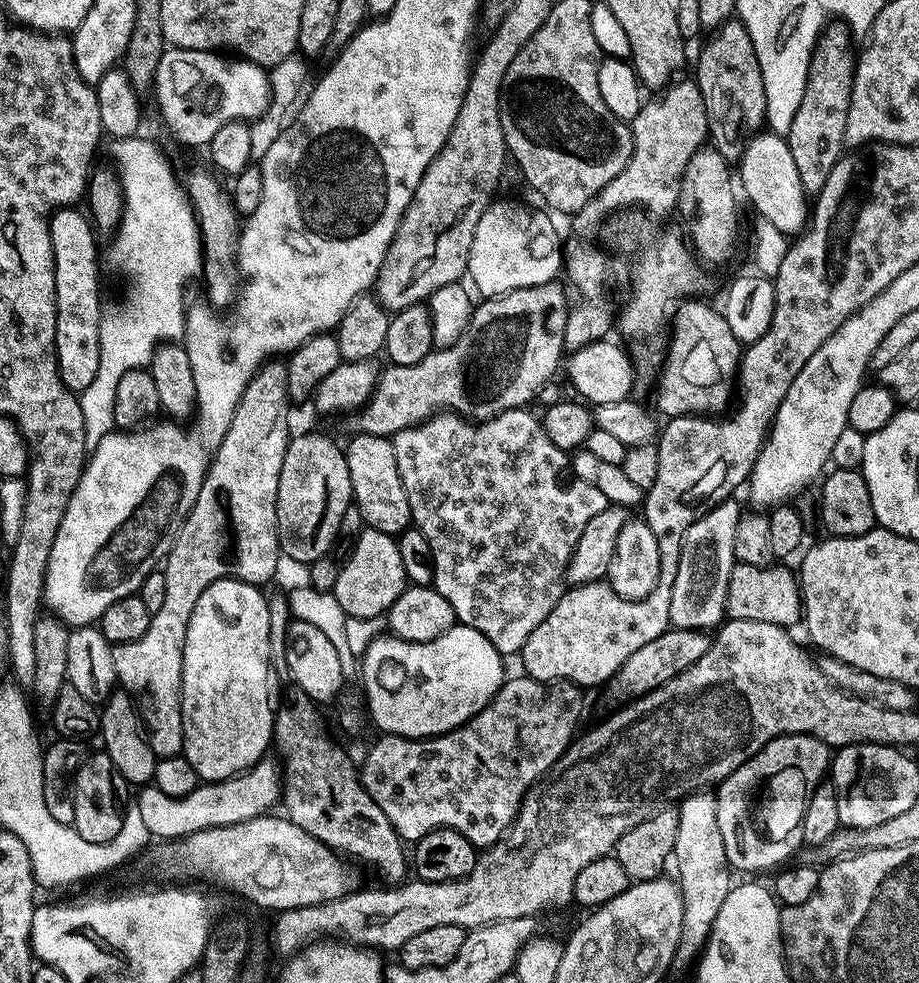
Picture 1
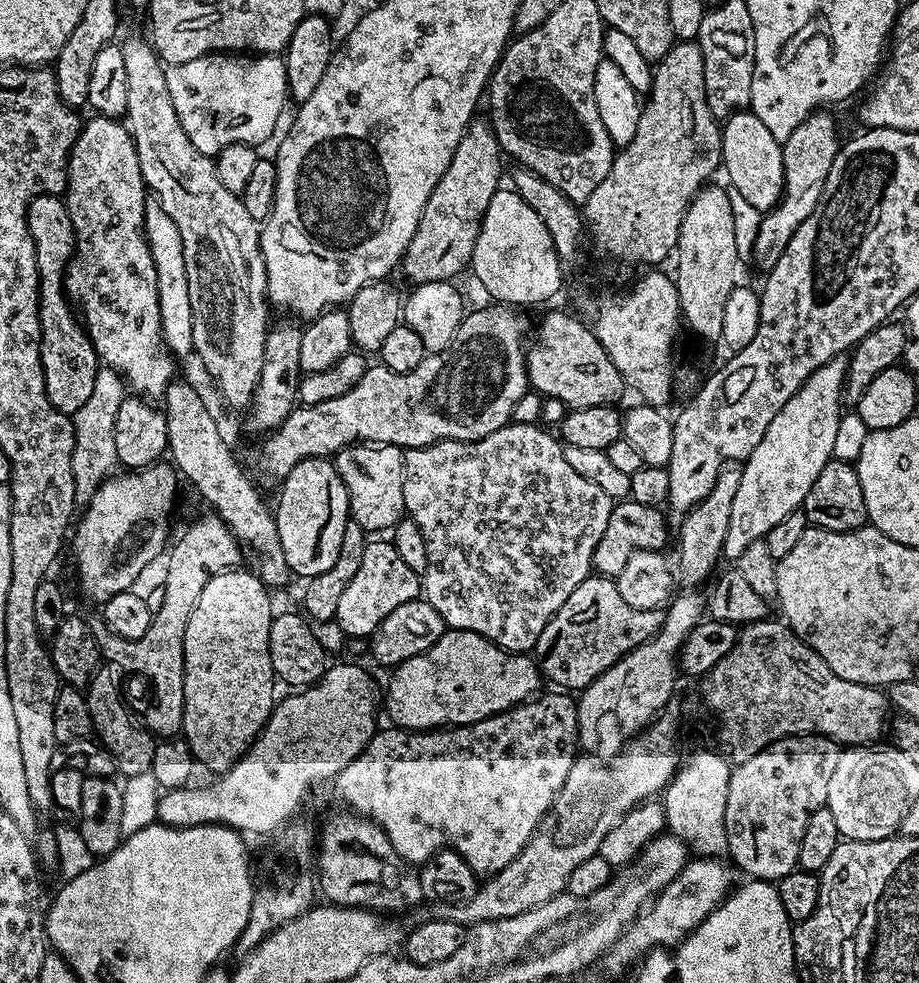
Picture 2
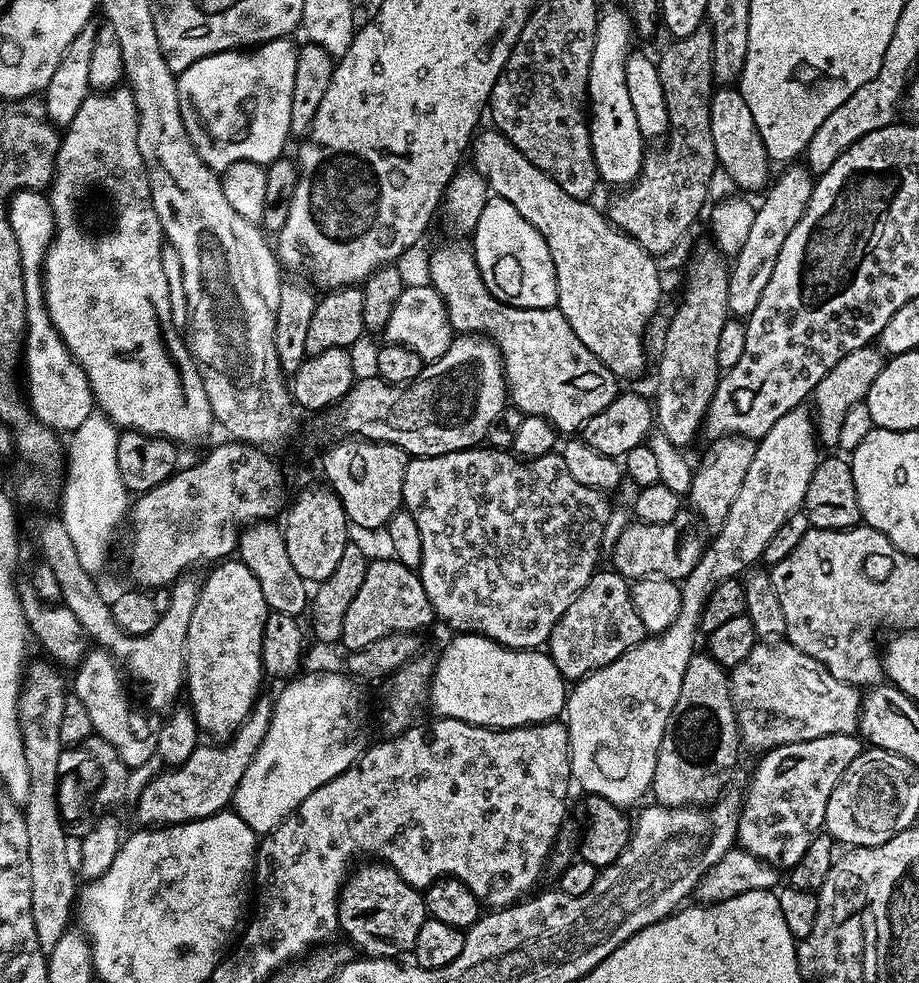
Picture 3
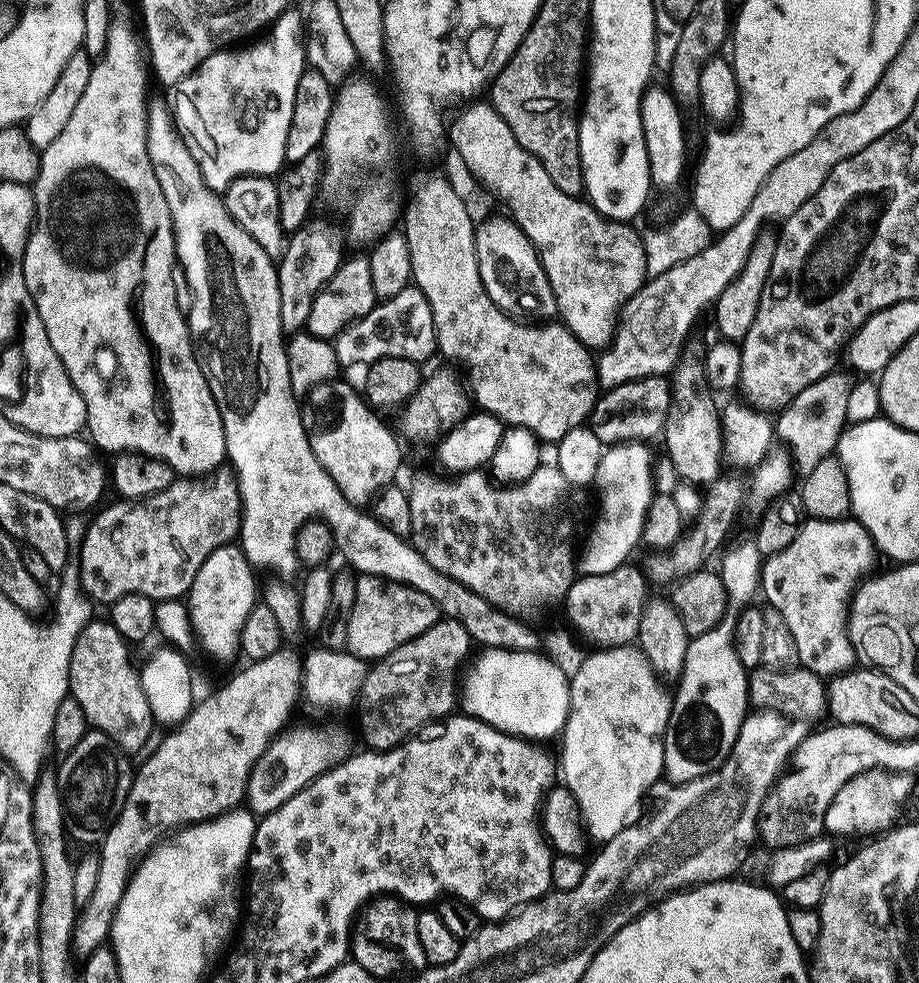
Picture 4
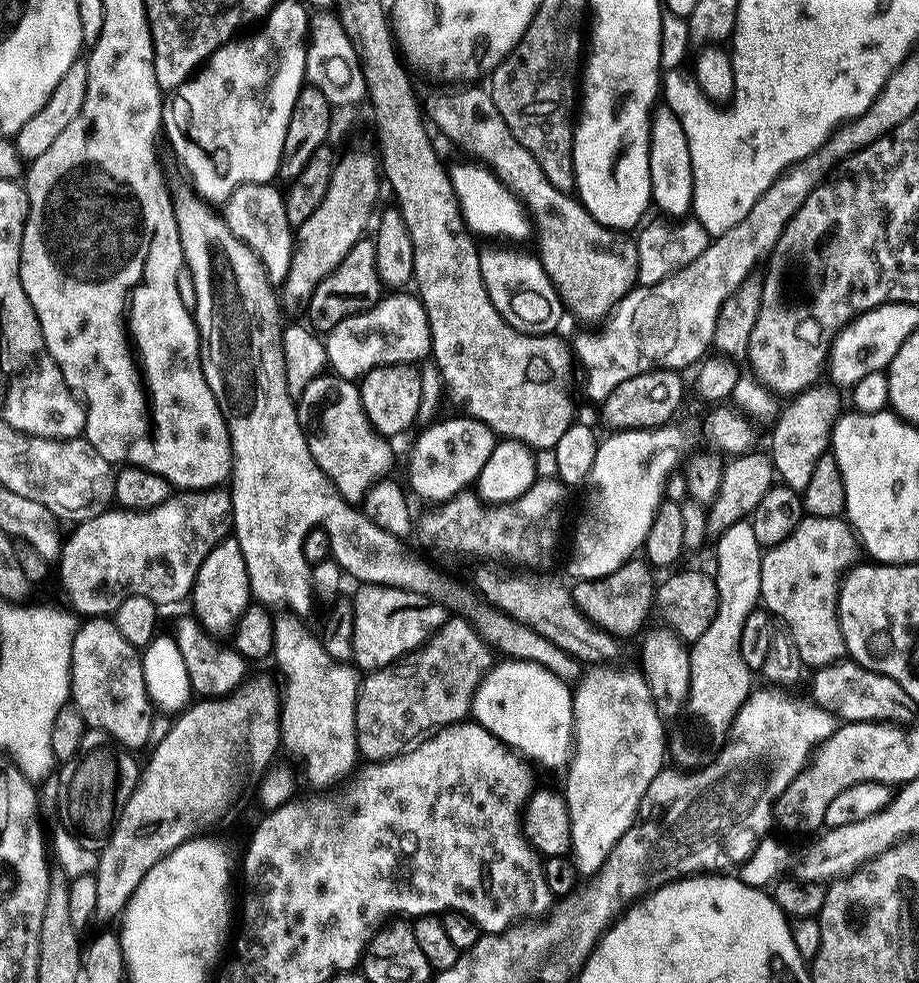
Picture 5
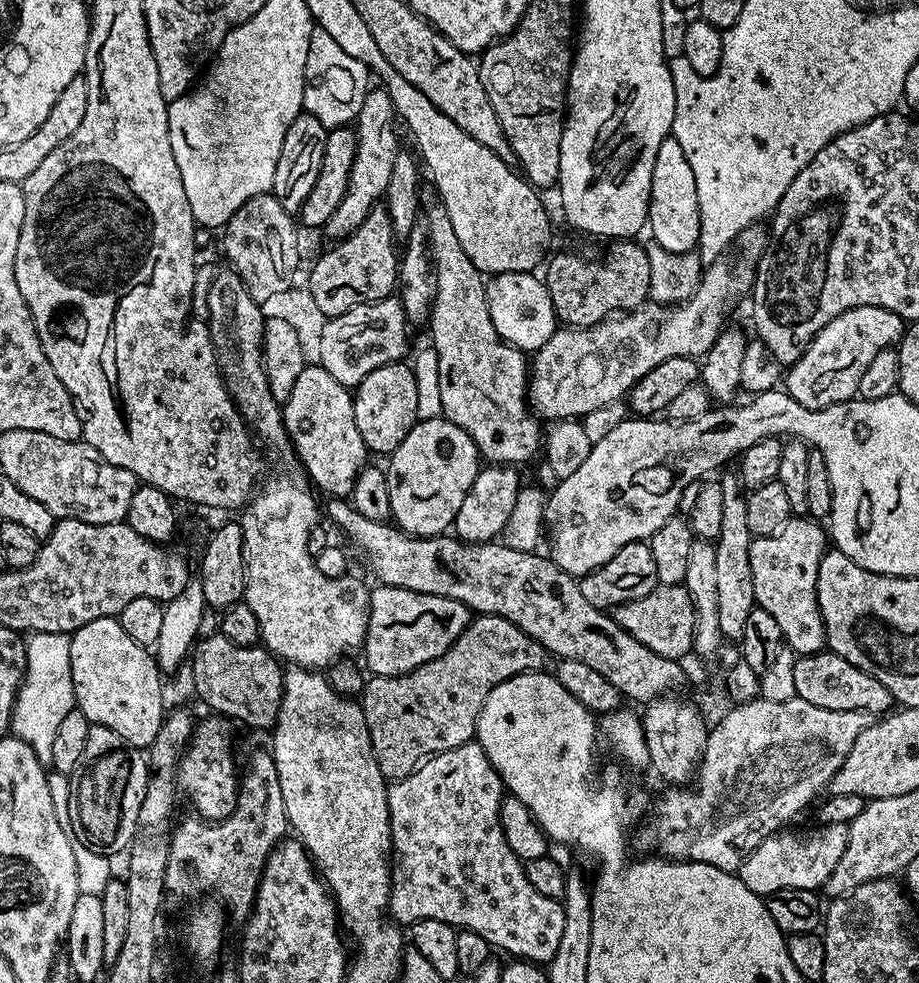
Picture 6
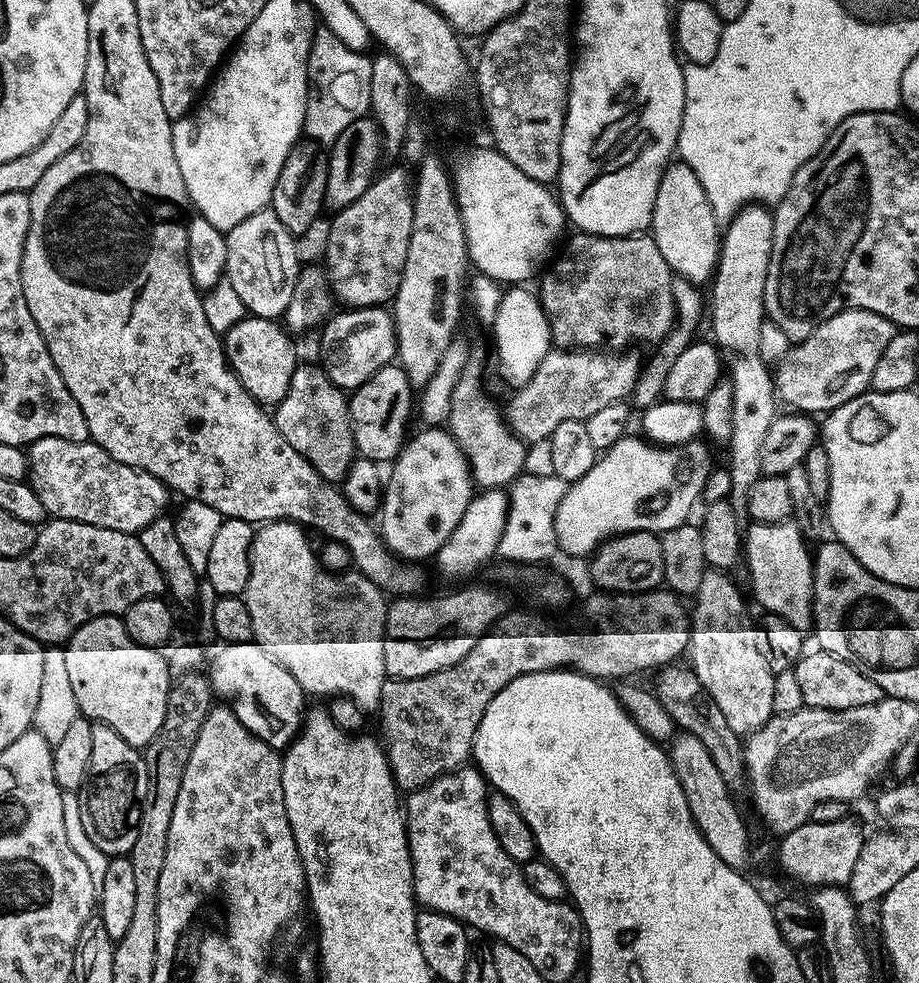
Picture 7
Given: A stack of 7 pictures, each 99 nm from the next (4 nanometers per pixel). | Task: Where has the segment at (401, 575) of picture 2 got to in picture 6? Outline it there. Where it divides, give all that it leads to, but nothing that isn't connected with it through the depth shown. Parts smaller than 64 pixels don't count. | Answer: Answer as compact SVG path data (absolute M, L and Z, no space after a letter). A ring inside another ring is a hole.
M389 584L373 587L369 594L369 624L362 653L372 676L401 676L426 662L434 662L466 630L470 609L454 598L402 590Z

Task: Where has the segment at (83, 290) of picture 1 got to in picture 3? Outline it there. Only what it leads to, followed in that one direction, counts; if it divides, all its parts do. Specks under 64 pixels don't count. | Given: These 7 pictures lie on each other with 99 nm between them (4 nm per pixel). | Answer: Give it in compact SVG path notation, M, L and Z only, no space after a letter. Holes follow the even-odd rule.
M40 190L17 192L8 201L8 221L18 242L23 270L23 290L26 298L26 327L22 337L24 344L24 376L28 379L27 403L32 415L50 429L60 434L71 434L88 416L93 415L92 387L82 366L72 357L72 351L64 345L50 322L48 307L44 301L42 273L48 247L56 233L52 203Z

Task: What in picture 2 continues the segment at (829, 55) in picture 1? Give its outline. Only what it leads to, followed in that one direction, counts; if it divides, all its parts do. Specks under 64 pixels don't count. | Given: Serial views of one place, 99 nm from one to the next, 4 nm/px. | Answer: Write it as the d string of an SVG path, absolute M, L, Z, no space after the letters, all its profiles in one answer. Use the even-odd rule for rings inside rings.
M831 111L813 112L794 129L790 138L782 142L784 195L775 210L759 217L760 225L752 240L752 260L760 274L768 273L778 258L782 258L782 250L786 250L786 246L790 246L790 238L794 238L794 230L798 230L798 226L802 226L802 222L814 214L814 206L818 206L818 198L822 198L830 166L834 166L834 158L840 152L842 143L842 135L836 129L836 120L828 112Z

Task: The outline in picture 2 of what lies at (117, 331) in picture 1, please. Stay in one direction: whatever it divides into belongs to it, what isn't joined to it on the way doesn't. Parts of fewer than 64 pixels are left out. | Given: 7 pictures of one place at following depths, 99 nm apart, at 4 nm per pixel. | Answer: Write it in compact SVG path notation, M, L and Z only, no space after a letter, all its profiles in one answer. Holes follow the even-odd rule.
M155 202L144 205L144 233L150 246L150 254L154 258L154 266L158 270L158 302L160 317L164 331L164 347L173 357L192 356L194 349L194 318L192 317L192 285L186 278L186 258L182 234L178 234L178 226L174 226L174 218L166 214L166 210ZM107 366L101 367L96 373L94 390L90 398L86 398L86 406L82 406L74 414L76 449L72 459L72 469L77 501L91 500L100 485L113 475L115 468L112 467L117 467L114 422L118 418L118 406L122 406L125 395L126 385L120 373Z

